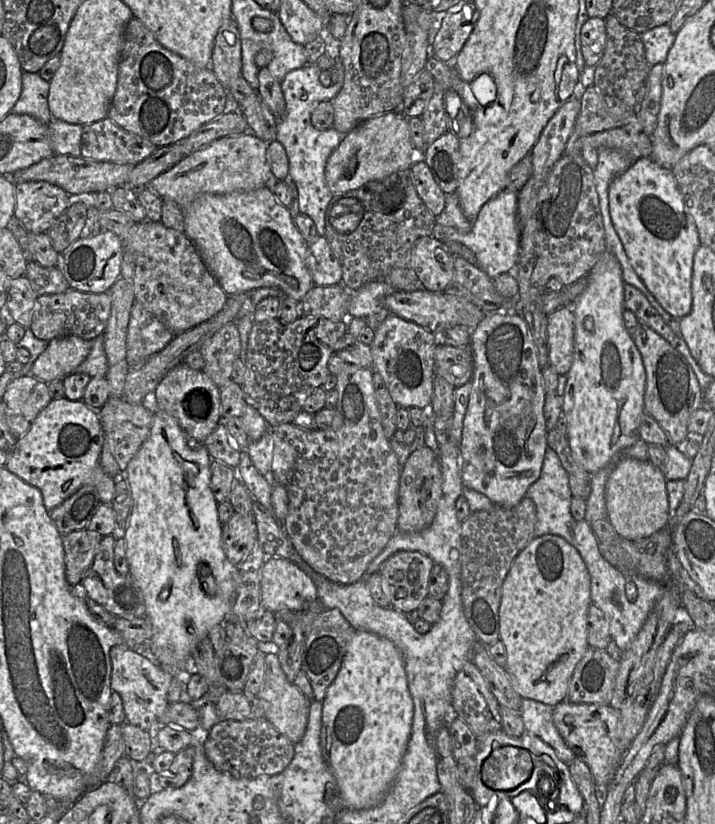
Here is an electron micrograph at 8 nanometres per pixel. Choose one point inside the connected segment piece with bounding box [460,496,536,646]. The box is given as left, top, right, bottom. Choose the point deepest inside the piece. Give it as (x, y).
(490, 540)

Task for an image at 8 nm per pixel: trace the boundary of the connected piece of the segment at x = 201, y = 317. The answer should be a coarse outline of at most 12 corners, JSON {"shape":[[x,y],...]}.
{"shape":[[131,226],[135,302],[174,337],[230,297],[185,233]]}

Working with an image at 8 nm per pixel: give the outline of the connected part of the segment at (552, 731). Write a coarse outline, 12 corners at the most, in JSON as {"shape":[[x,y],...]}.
{"shape":[[522,698],[526,732],[564,763],[575,754],[555,727],[552,706]]}

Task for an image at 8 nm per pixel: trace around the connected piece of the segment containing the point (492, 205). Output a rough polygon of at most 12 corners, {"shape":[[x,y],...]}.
{"shape":[[518,191],[479,204],[456,241],[491,279],[512,272],[520,237]]}

